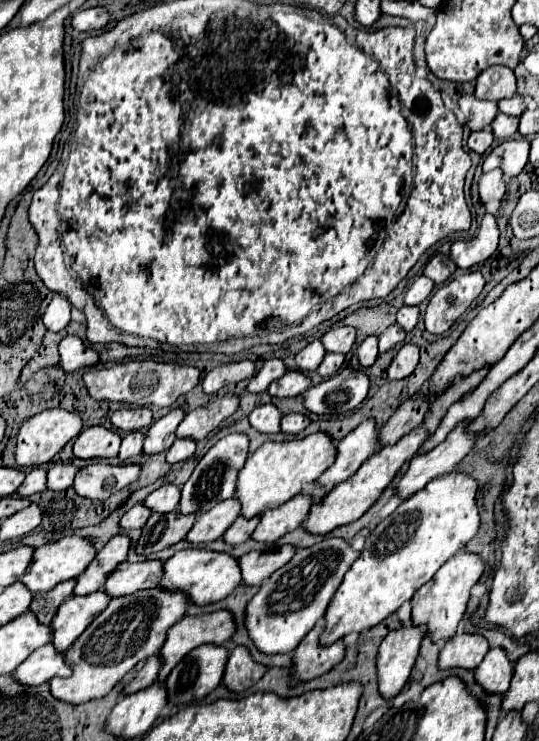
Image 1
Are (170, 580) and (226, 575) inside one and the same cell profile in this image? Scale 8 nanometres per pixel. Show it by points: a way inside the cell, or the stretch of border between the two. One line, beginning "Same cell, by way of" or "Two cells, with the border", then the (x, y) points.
Same cell, by way of (198, 574)

